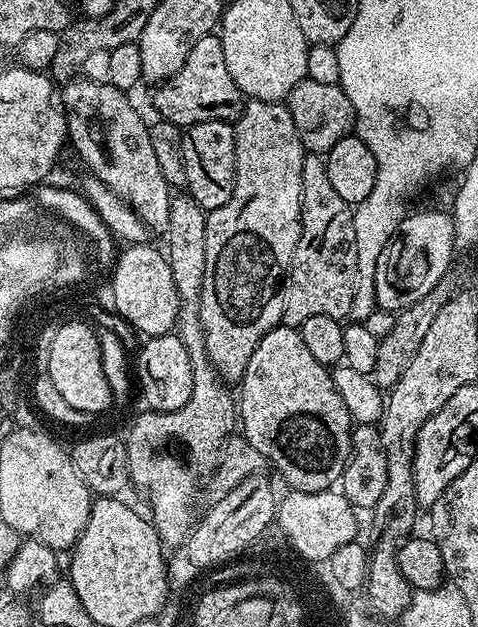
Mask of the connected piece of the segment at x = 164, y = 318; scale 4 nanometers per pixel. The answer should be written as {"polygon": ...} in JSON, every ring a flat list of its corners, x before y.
{"polygon":[[148,242,135,243,126,246,118,254,111,272,111,283,113,281,113,303,117,311,137,331,142,331,142,336,152,337,154,335,167,335,176,328,177,314,181,308,179,293,175,289,175,280,171,277,171,265,169,264,164,250,156,251,149,247]]}

